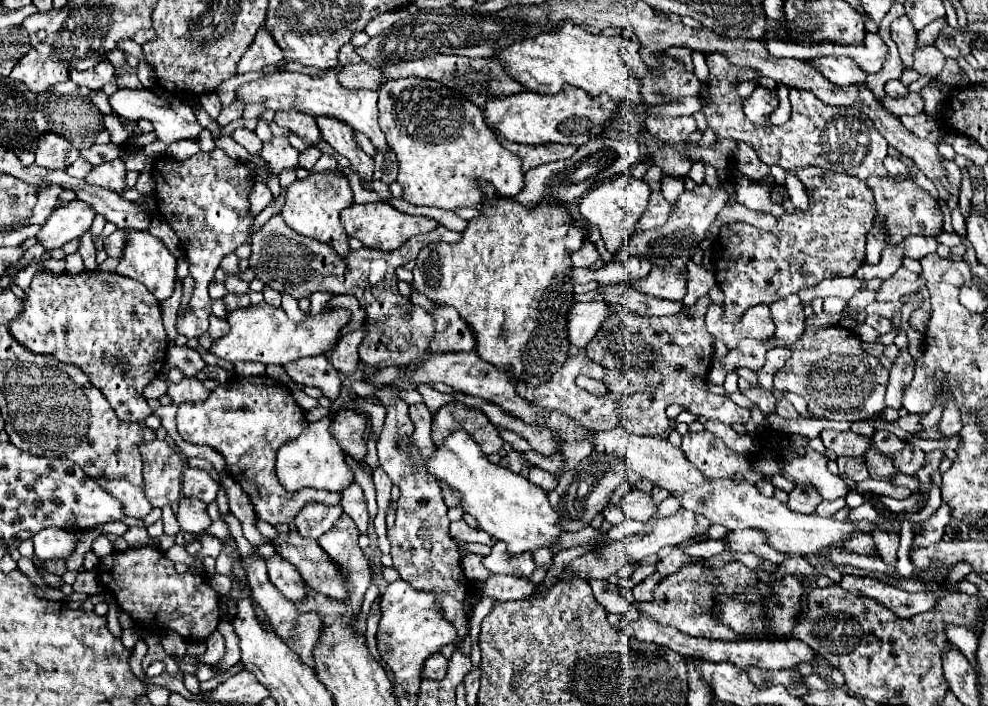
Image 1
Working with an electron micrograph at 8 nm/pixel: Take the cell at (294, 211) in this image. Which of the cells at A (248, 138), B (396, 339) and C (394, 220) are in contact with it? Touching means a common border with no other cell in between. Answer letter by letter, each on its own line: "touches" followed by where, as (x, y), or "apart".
A: apart
B: touches (314, 239)
C: touches (341, 221)

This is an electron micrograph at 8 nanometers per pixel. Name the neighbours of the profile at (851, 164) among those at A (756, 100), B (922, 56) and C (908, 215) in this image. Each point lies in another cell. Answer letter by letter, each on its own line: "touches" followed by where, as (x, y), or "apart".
A: touches (749, 117)
B: apart
C: touches (875, 175)

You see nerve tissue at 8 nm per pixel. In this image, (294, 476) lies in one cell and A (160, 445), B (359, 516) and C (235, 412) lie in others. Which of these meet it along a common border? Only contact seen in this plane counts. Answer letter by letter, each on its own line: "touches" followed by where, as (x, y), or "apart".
A: apart
B: touches (346, 486)
C: touches (276, 458)

